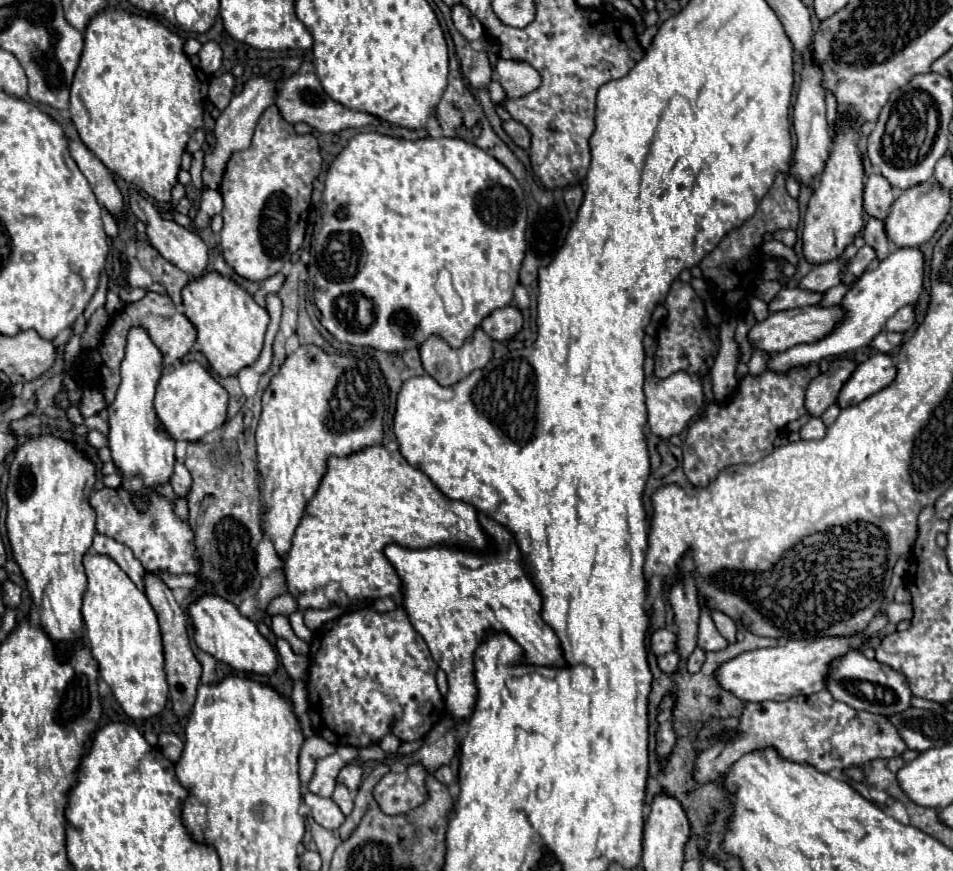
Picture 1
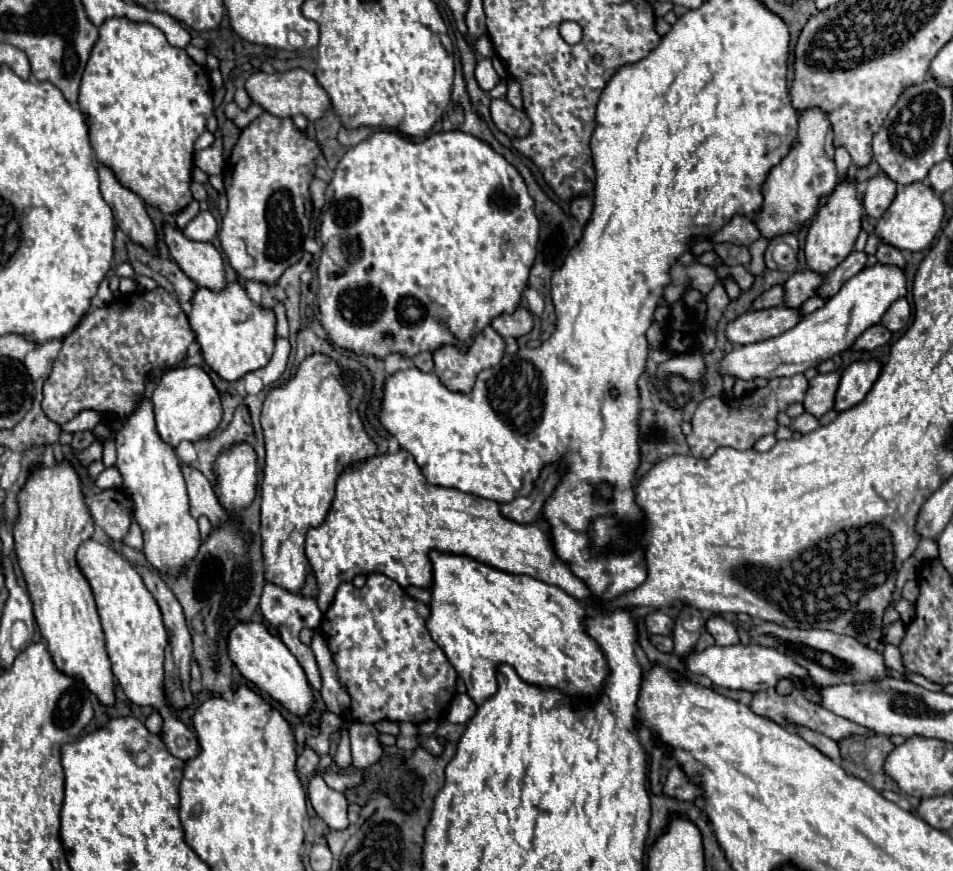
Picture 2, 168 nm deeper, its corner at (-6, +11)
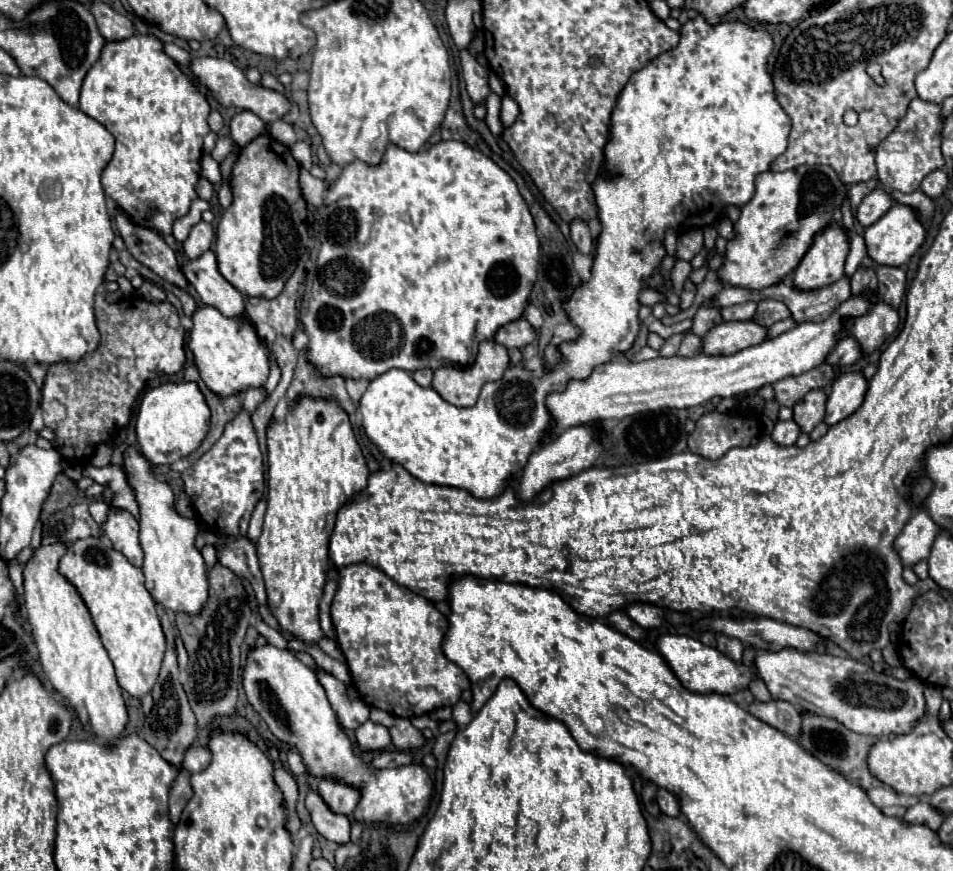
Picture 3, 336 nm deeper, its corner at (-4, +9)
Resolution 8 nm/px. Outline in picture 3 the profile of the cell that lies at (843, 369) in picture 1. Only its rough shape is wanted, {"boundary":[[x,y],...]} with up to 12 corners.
{"boundary":[[813,389],[793,407],[803,433],[823,421],[825,389]]}

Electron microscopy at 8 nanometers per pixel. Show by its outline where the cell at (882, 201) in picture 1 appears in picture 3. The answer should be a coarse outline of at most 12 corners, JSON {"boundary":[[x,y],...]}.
{"boundary":[[873,189],[857,207],[863,227],[893,205],[885,189]]}

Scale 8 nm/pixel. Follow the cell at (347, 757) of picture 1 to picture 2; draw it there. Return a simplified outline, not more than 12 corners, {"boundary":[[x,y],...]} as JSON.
{"boundary":[[363,771],[323,775],[331,789],[345,793],[363,781]]}

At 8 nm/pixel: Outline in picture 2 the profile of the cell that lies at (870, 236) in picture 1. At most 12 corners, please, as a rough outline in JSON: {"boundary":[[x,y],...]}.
{"boundary":[[879,243],[877,261],[883,265],[905,267],[899,249]]}

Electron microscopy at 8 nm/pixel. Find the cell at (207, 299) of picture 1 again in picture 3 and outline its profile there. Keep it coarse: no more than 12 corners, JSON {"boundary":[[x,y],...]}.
{"boundary":[[201,305],[189,349],[213,393],[267,381],[269,349],[247,317]]}

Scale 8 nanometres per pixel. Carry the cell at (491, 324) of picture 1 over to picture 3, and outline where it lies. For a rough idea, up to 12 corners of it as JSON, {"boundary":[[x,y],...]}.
{"boundary":[[525,317],[503,325],[495,341],[525,347],[537,331]]}

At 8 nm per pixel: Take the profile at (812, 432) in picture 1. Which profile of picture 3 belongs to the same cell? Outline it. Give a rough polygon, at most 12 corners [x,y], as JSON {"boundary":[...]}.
{"boundary":[[793,419],[777,421],[771,437],[795,445],[801,427]]}

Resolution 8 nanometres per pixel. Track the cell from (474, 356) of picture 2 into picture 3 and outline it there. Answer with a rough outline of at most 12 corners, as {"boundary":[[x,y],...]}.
{"boundary":[[481,341],[473,365],[435,369],[433,389],[451,405],[475,405],[501,379],[509,353]]}

